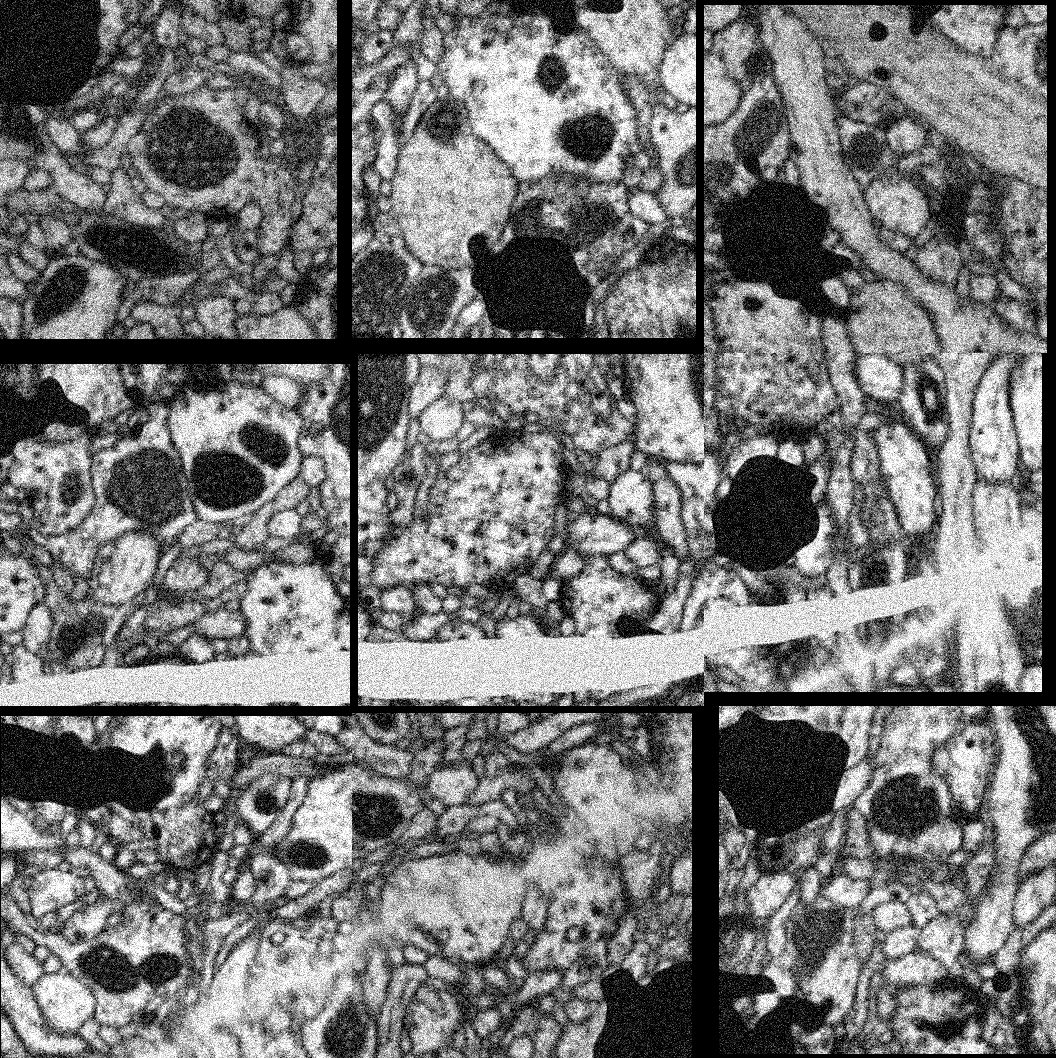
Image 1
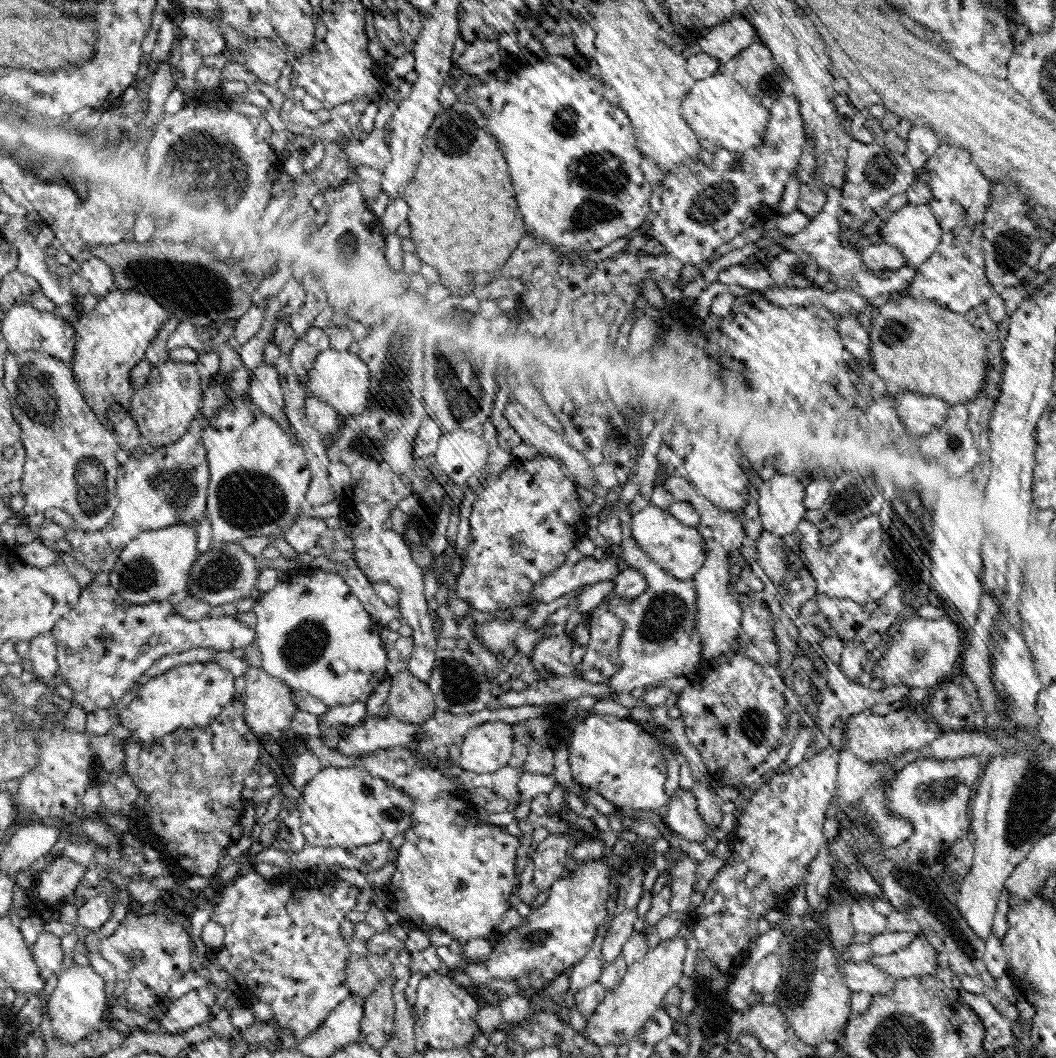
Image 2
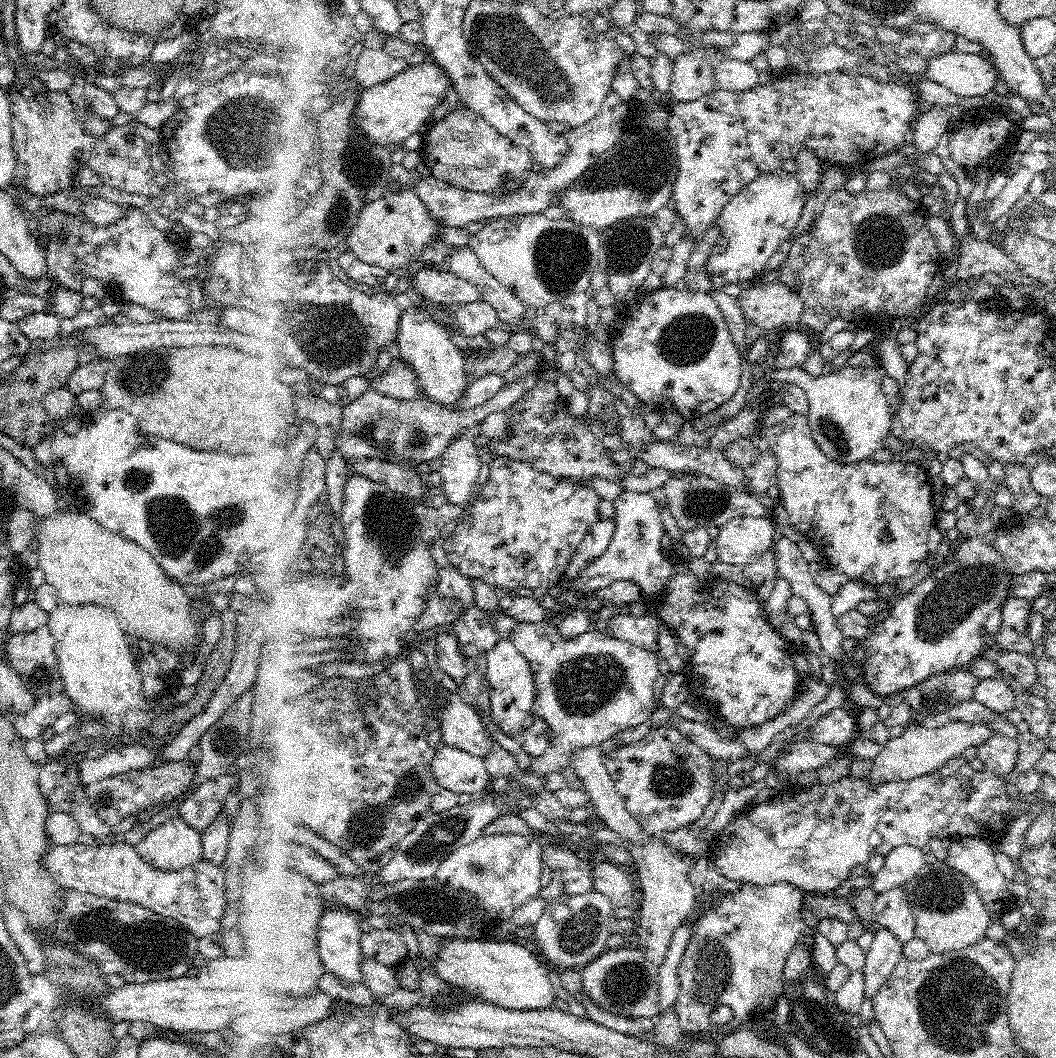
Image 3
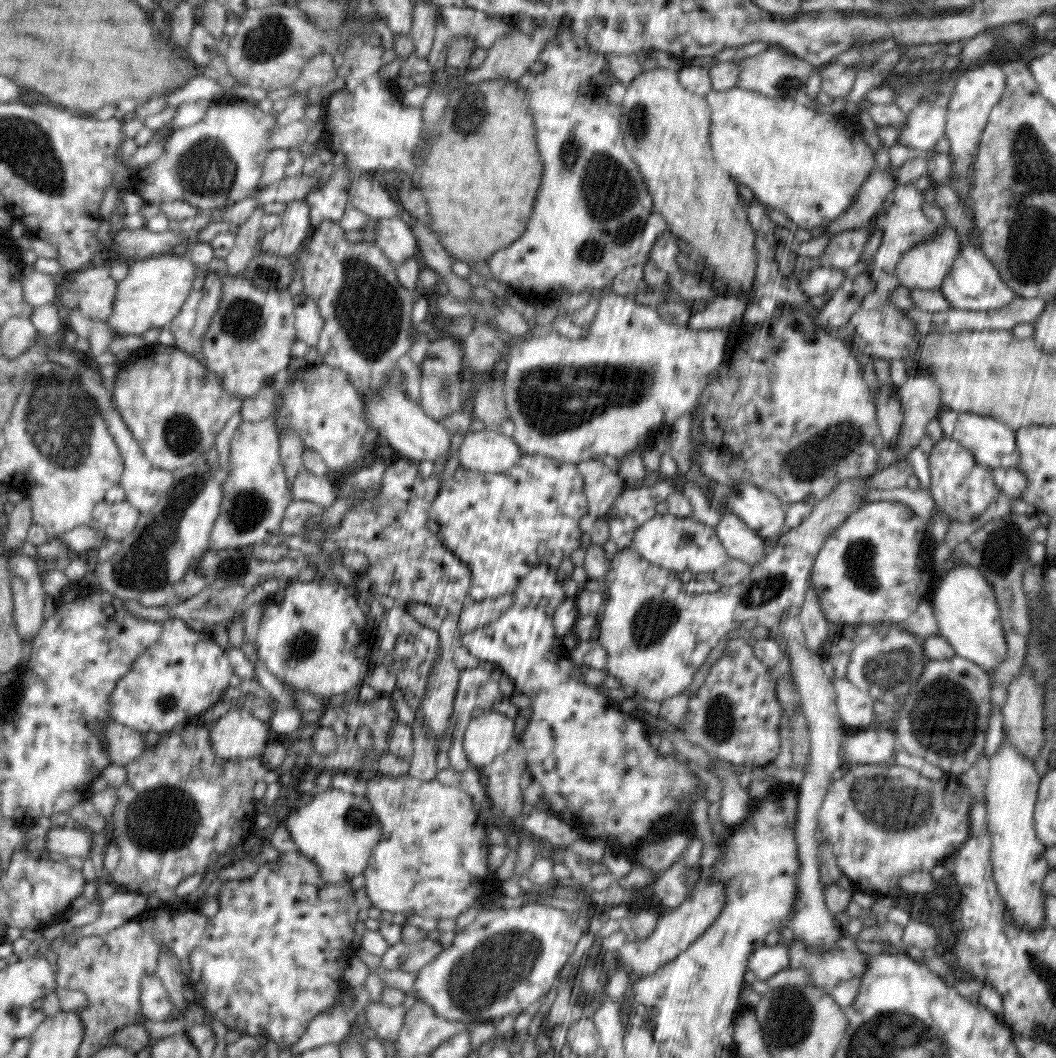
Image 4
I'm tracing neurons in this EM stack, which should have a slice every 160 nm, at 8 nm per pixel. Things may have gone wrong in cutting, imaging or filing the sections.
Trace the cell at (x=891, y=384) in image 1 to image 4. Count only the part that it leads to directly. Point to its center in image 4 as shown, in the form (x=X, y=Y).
(x=993, y=444)

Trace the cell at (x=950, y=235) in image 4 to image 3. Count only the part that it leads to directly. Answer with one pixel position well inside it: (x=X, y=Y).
(x=172, y=846)

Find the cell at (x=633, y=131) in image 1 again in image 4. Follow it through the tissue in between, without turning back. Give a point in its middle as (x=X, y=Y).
(x=594, y=217)

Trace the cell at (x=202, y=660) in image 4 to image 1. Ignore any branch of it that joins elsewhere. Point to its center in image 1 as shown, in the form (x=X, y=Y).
(x=164, y=722)

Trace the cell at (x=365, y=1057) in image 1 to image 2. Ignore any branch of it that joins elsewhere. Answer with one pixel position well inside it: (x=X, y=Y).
(x=344, y=1026)

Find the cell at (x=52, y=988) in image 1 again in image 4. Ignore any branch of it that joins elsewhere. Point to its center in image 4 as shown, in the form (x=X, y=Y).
(x=55, y=1044)

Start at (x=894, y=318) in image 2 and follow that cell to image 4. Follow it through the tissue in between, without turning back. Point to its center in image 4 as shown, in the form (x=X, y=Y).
(x=991, y=373)

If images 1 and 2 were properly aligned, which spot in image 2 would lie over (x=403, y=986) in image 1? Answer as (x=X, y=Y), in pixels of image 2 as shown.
(x=413, y=977)

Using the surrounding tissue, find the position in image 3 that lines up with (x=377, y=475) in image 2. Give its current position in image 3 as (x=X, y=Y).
(x=503, y=374)

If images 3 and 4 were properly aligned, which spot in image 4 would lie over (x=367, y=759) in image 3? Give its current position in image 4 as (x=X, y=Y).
(x=774, y=417)

